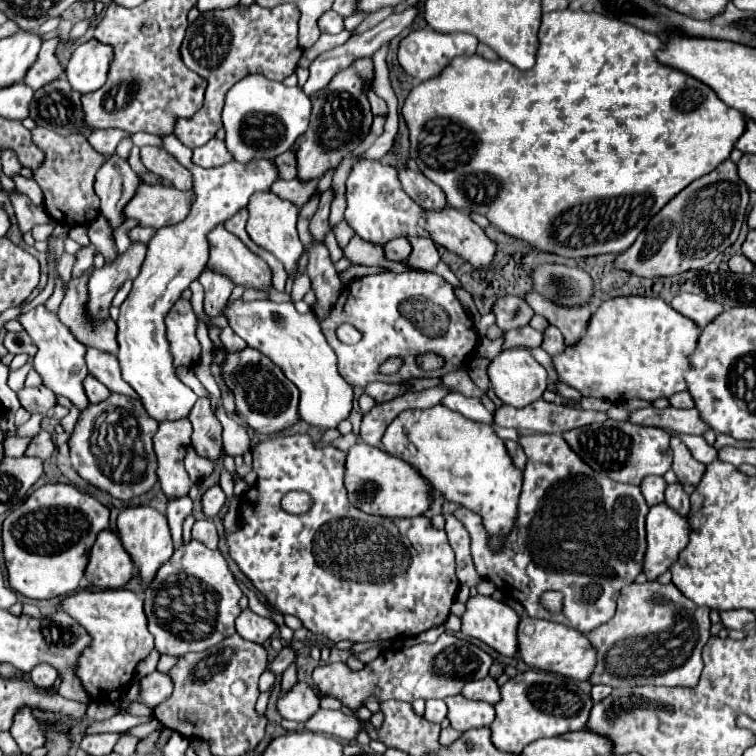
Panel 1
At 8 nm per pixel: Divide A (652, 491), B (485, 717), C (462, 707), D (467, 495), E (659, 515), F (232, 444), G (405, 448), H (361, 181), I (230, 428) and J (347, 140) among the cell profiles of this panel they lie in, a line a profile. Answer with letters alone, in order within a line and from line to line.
A
B C
D G
E
F I
H
J

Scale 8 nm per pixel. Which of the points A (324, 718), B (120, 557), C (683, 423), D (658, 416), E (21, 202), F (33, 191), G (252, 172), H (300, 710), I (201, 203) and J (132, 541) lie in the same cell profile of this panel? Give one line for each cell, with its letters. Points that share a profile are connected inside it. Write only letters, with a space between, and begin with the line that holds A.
A
B
C D
E
F
G I
H
J

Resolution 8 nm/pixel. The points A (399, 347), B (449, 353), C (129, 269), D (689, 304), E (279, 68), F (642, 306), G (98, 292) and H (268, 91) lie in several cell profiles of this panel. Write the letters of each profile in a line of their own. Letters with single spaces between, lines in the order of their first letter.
A B
C G
D
E
F
H

